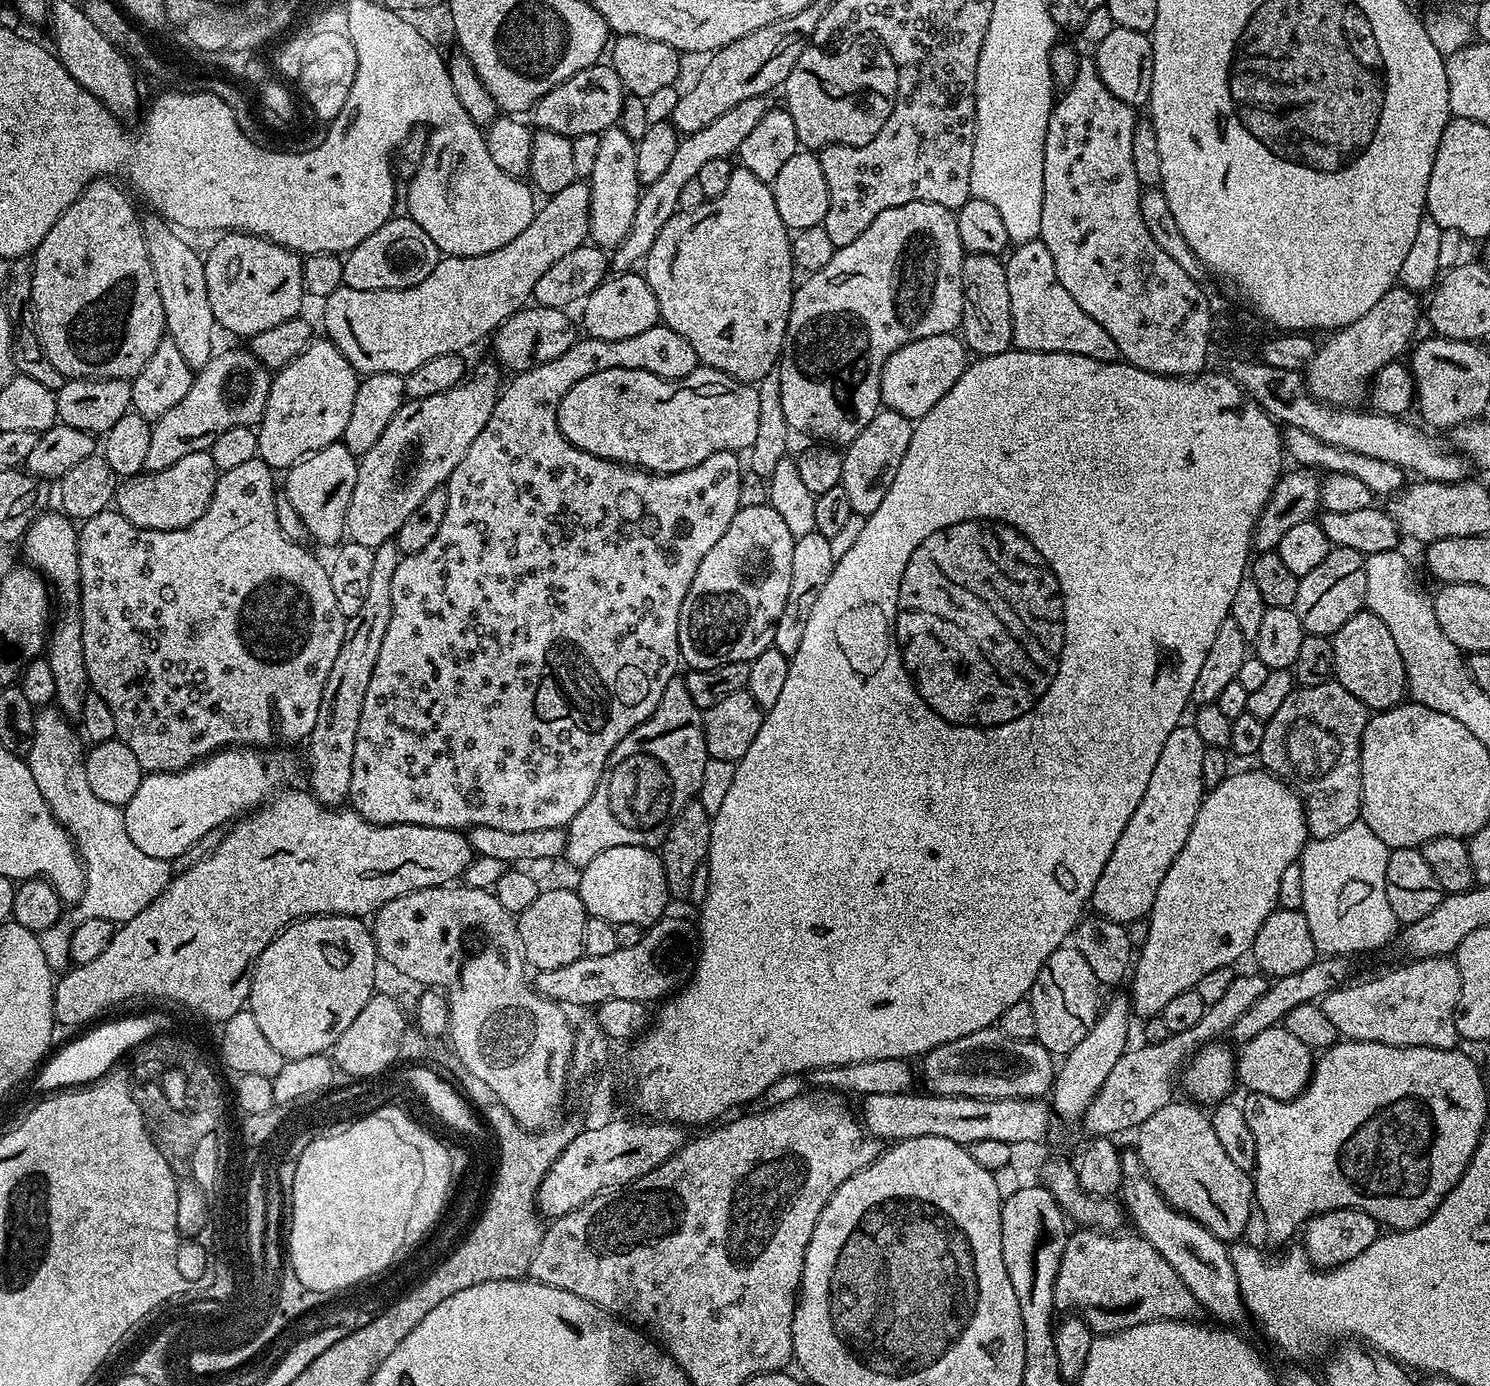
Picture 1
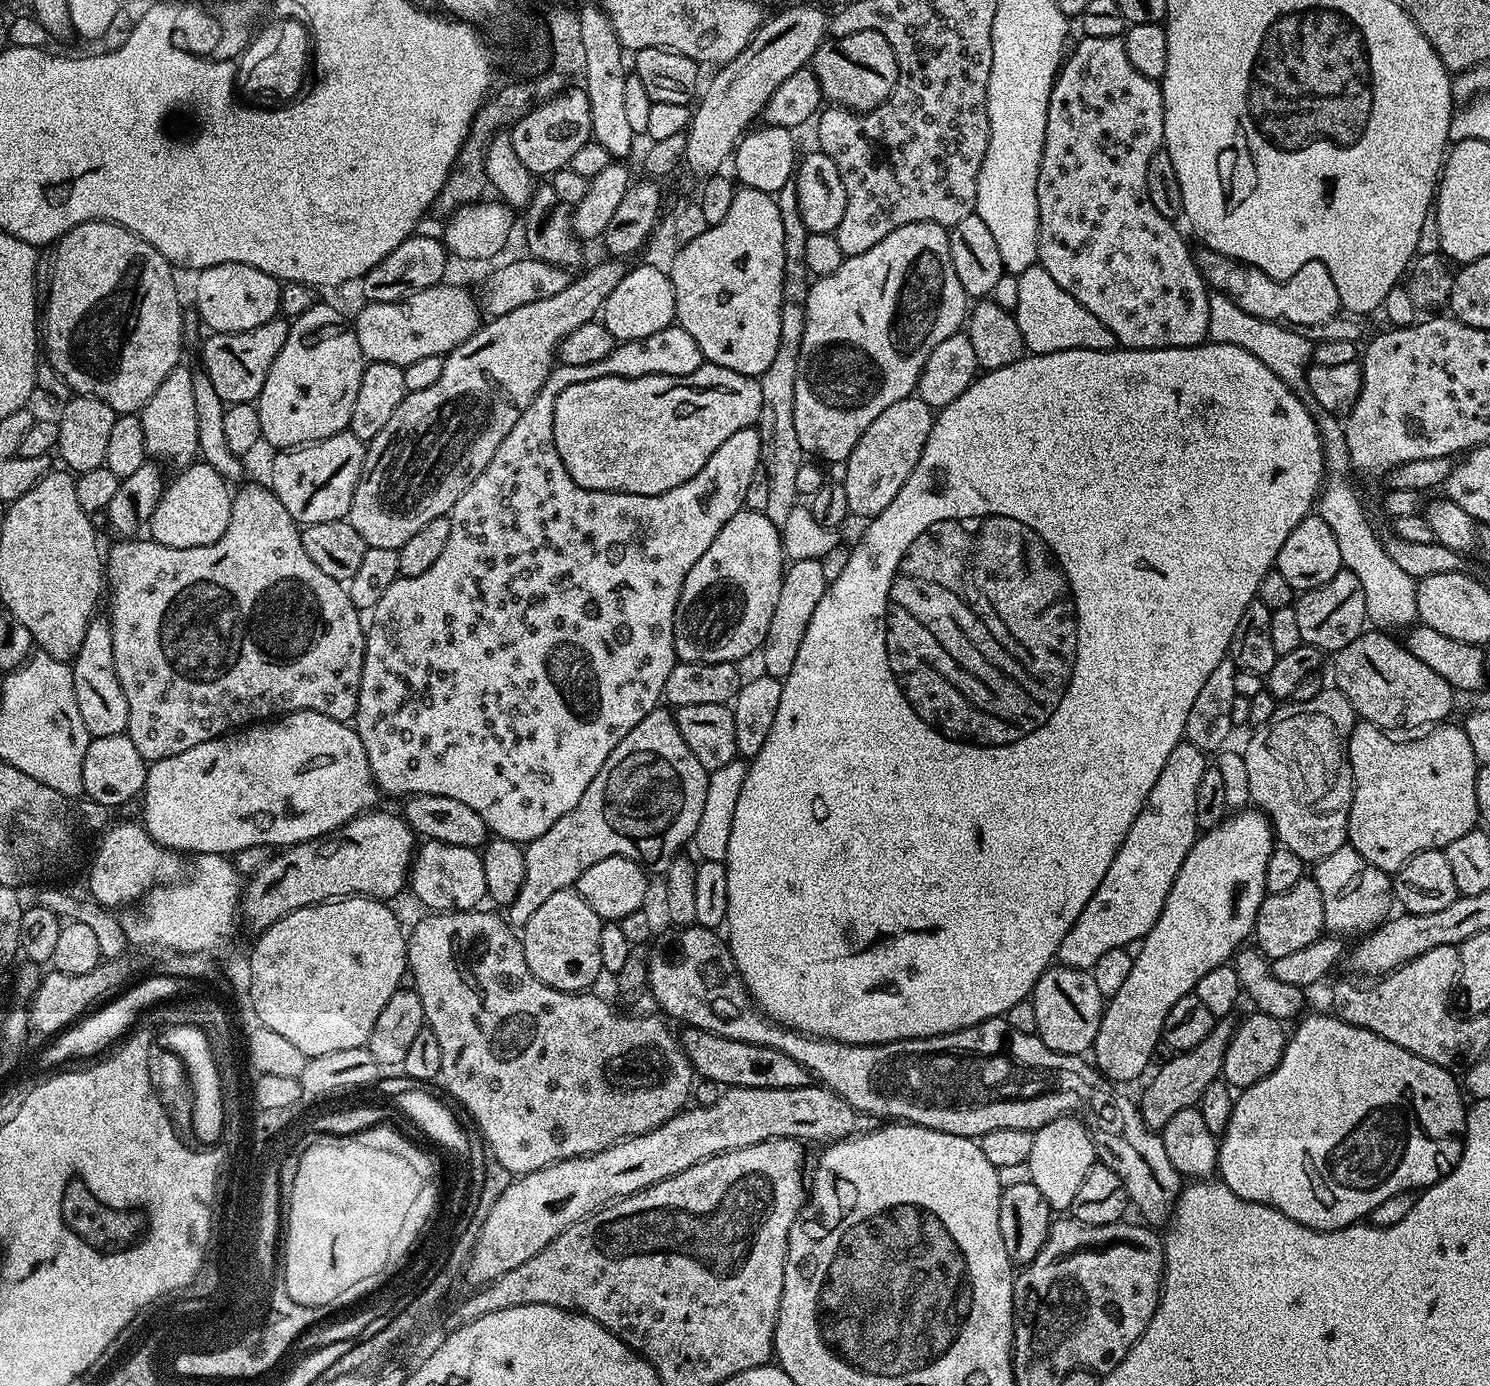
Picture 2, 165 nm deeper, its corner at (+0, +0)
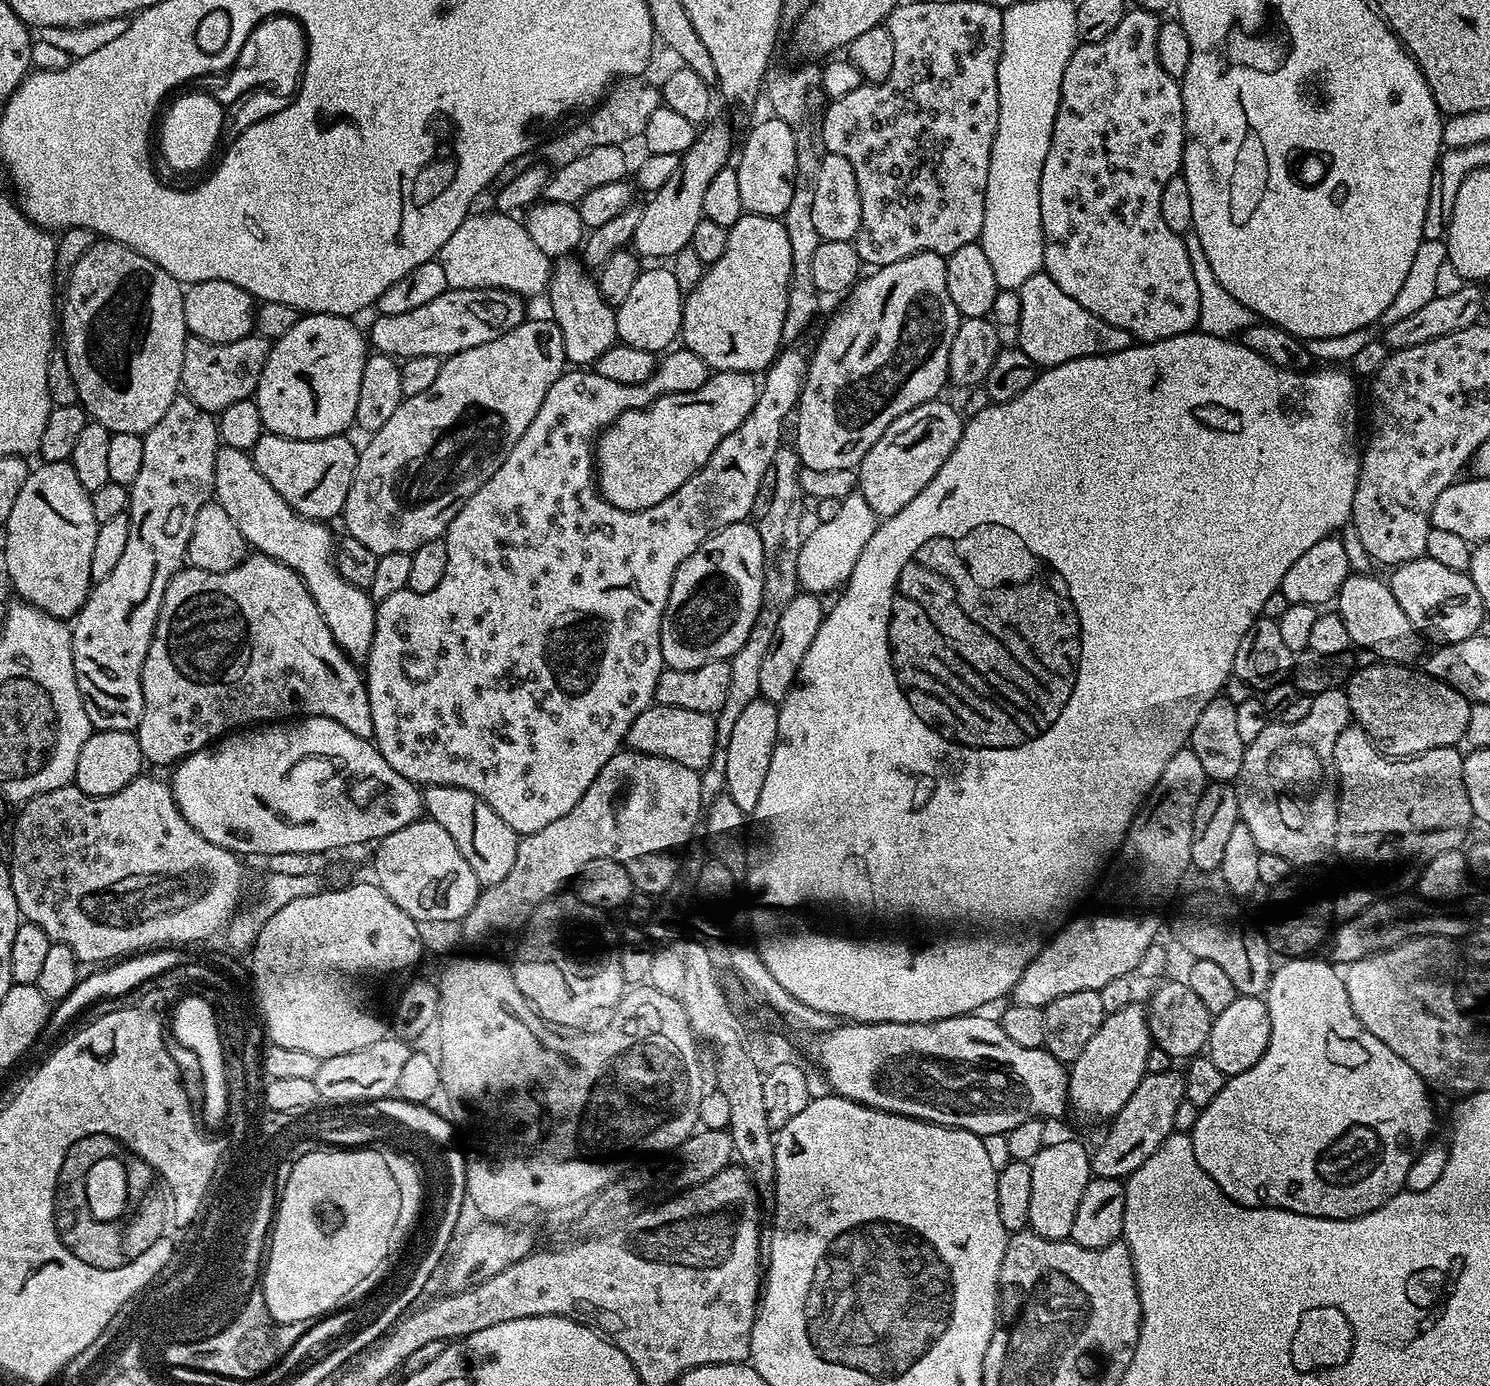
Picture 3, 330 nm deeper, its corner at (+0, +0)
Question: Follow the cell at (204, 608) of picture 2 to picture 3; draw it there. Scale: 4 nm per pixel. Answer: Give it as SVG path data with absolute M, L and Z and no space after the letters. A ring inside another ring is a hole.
M259 554L245 555L238 567L225 572L211 572L210 570L185 566L166 586L166 594L160 607L160 617L156 623L156 633L152 635L150 650L142 668L144 709L142 710L142 722L135 730L136 740L140 743L144 759L149 765L169 764L169 766L179 764L190 754L209 747L213 742L219 741L245 726L260 726L265 722L288 722L293 718L305 716L330 718L334 722L346 726L346 730L350 730L350 734L358 734L358 738L363 740L372 740L368 686L365 677L361 671L359 674L356 668L357 665L349 660L348 655L338 646L334 634L330 632L330 626L326 626L326 618L322 618L310 590L304 584L304 579L294 570L290 570L290 566L286 566L269 556ZM176 604L188 605L176 616Z

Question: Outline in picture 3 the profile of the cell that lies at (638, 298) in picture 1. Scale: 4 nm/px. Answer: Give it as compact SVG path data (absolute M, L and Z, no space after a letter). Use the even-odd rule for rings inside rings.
M645 267L638 278L634 278L634 286L626 300L616 308L616 335L619 343L660 354L677 343L683 327L684 301L671 267Z

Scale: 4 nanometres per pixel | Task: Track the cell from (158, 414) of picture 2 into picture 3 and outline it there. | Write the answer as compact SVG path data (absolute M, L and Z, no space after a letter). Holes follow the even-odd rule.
M177 394L174 402L170 402L170 410L162 414L162 420L149 432L143 433L142 470L138 470L138 478L130 485L128 497L126 515L130 538L126 538L126 550L118 566L114 566L106 578L93 583L88 601L71 625L74 674L93 729L135 732L142 722L142 668L150 650L152 635L156 633L166 586L185 567L194 522L202 506L213 499L216 491L214 458L222 447L216 422L217 417L213 413L202 410L202 406L195 404L190 397Z

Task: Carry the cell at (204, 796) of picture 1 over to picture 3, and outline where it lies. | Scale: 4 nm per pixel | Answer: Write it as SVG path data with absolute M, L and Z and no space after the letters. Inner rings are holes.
M305 716L295 722L268 722L263 726L252 726L247 730L229 734L215 746L203 748L187 756L175 765L173 772L176 773L173 774L172 780L170 779L172 796L176 800L178 810L186 818L186 822L190 822L190 826L194 826L194 830L198 830L198 834L202 834L202 838L214 842L214 846L222 846L228 852L237 853L244 858L247 856L267 858L270 855L291 851L334 850L342 846L351 846L354 843L371 845L373 842L379 842L384 837L394 834L394 830L402 830L406 826L416 823L425 815L423 791L411 780L402 778L402 774L394 771L390 762L386 762L386 758L382 758L382 754L372 740L358 738L358 734L350 734L350 730L346 730L346 726L321 716Z

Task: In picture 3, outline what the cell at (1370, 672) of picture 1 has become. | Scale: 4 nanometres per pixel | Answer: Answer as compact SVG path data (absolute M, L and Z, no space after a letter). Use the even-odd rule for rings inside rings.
M1372 662L1365 668L1357 667L1346 681L1348 705L1352 711L1352 720L1372 740L1373 744L1386 756L1407 758L1419 756L1426 750L1450 748L1459 745L1467 737L1468 723L1472 704L1458 690L1446 681L1436 680L1423 671L1411 672L1411 667L1395 662Z

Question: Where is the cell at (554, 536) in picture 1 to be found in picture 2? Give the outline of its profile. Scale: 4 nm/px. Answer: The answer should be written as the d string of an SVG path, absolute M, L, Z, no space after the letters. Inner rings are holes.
M673 326L658 330L658 334L650 334L650 338L617 343L612 353L593 364L560 364L553 367L542 390L537 392L530 406L520 413L518 422L514 422L514 430L510 430L510 434L502 438L502 446L494 450L494 458L490 458L486 470L474 478L472 485L452 507L450 538L442 554L434 561L434 566L430 566L426 574L401 576L386 589L382 598L378 598L375 608L370 612L372 625L367 625L364 638L364 665L354 727L366 750L372 780L381 793L389 792L399 798L422 794L458 798L458 802L478 813L493 837L512 840L524 846L550 830L550 826L554 826L562 814L574 810L582 794L586 794L586 786L594 782L594 774L602 770L602 762L610 758L610 750L614 750L614 746L618 746L618 742L622 742L622 738L626 738L626 734L630 734L630 730L634 730L634 726L638 726L638 722L642 722L642 718L646 718L646 714L650 714L661 703L666 678L670 678L670 670L678 662L674 646L674 618L684 579L686 574L690 574L694 562L698 562L698 558L710 550L710 542L718 538L718 530L722 530L732 515L745 507L750 480L756 468L762 464L760 433L755 427L738 430L734 438L726 438L726 442L718 446L716 453L708 459L706 466L702 466L697 476L660 496L591 492L570 478L554 446L552 415L558 394L562 394L562 390L571 384L592 380L596 376L685 376L694 374L701 363L698 342L694 342L694 338L690 338L684 328Z

